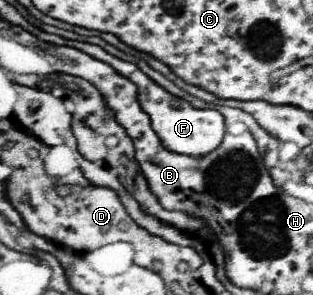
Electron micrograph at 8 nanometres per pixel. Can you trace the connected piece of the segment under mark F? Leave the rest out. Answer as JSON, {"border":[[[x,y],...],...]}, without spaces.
{"border":[[[35,29],[33,33],[39,39],[55,41],[55,45],[75,45],[75,49],[83,49],[85,53],[91,53],[91,57],[99,57],[99,61],[107,61],[109,65],[115,65],[115,71],[119,71],[119,73],[123,73],[123,77],[135,81],[135,85],[139,85],[139,101],[143,101],[143,109],[147,109],[147,113],[151,113],[151,123],[155,125],[155,131],[159,133],[159,137],[163,137],[163,145],[167,145],[167,149],[171,149],[175,153],[199,157],[199,155],[211,153],[223,141],[225,121],[223,121],[223,115],[217,109],[195,109],[185,99],[179,99],[179,97],[171,95],[161,85],[157,85],[153,79],[149,79],[135,63],[117,59],[117,57],[113,57],[111,53],[103,51],[97,45],[81,43],[81,41],[69,41],[69,39],[63,39],[59,35],[49,35],[45,31],[39,31],[39,29]]]}

